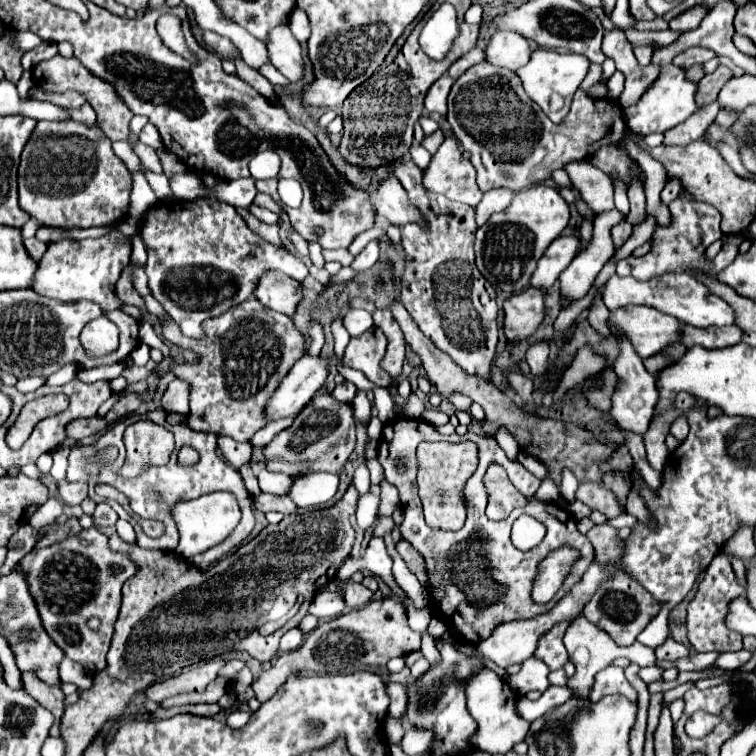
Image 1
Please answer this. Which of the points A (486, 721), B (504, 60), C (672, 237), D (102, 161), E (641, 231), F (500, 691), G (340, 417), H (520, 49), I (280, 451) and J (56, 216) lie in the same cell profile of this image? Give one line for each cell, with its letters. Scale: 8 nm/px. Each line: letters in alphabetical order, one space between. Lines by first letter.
A F
B H
C
D J
E
G I

